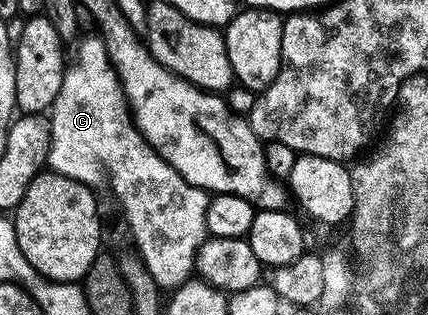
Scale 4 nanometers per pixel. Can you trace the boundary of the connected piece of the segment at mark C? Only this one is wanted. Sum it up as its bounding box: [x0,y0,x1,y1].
[47,37,211,289]

